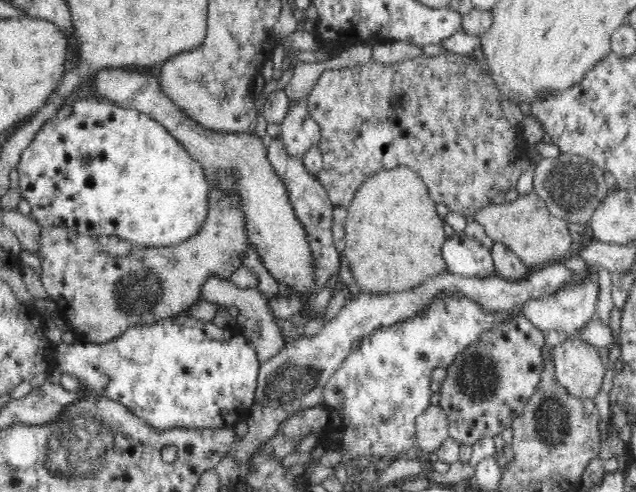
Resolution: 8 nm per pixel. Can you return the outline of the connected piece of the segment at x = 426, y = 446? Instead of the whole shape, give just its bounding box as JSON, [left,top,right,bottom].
[416,405,449,458]

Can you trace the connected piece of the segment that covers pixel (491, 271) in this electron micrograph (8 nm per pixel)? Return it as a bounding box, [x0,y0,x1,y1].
[442,232,497,278]

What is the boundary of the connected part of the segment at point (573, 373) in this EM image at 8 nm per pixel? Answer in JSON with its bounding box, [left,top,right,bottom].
[552,338,606,399]

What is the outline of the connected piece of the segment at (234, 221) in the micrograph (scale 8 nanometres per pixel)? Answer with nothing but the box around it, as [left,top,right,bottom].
[37,182,250,344]

